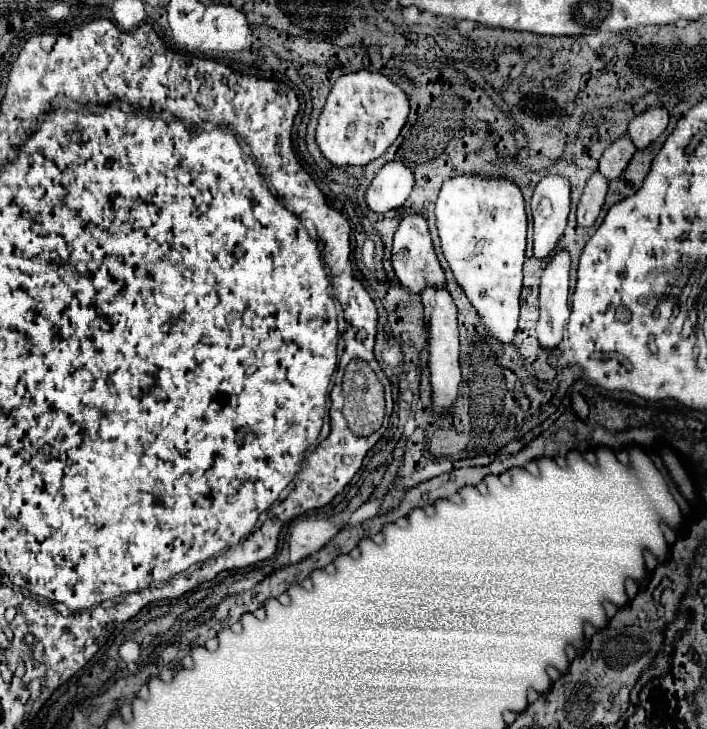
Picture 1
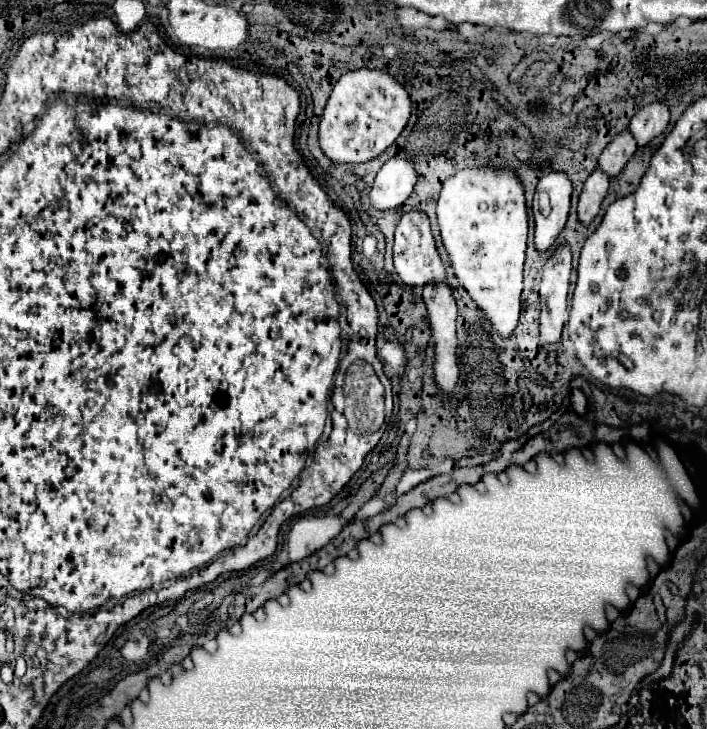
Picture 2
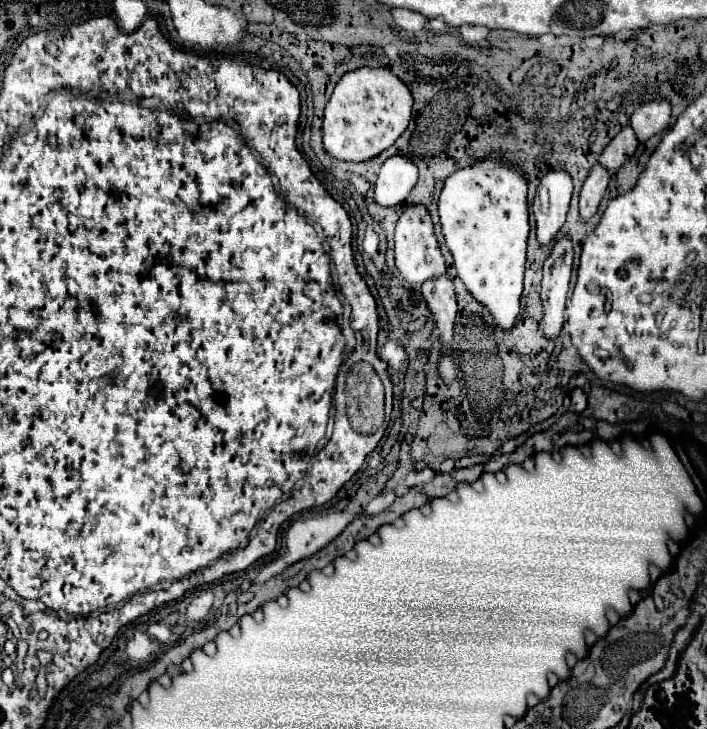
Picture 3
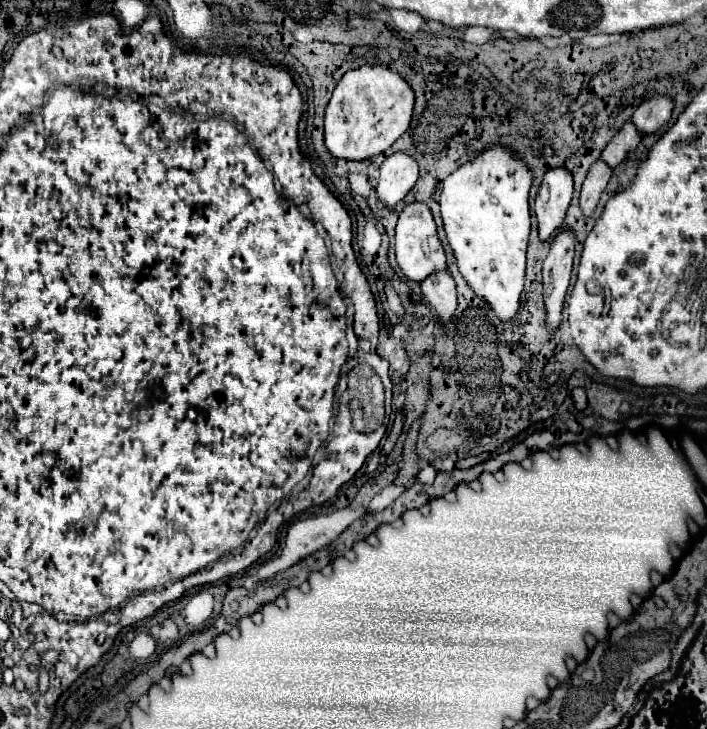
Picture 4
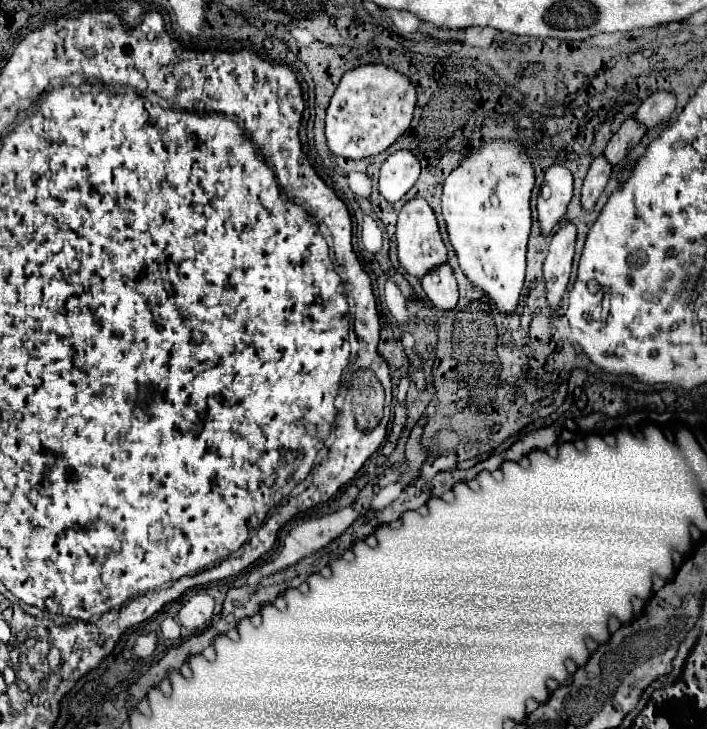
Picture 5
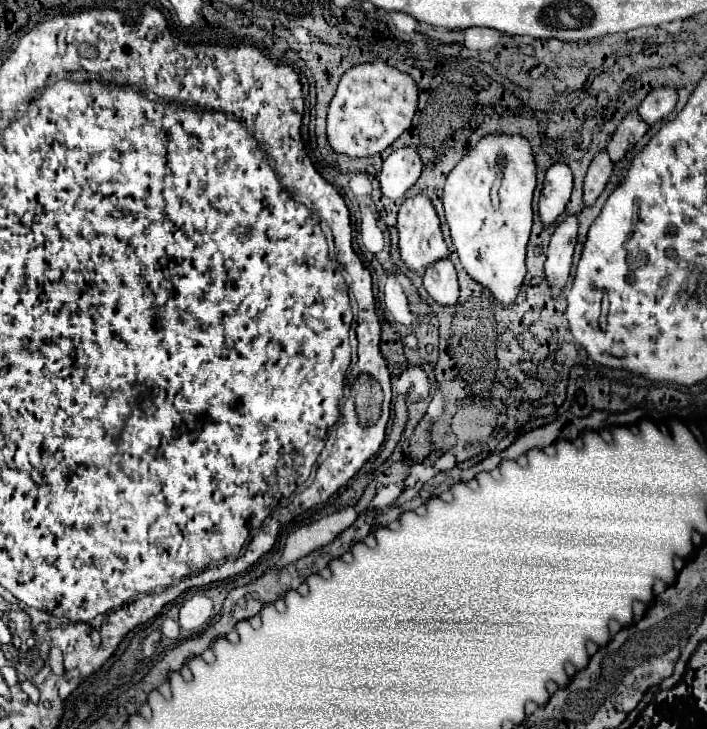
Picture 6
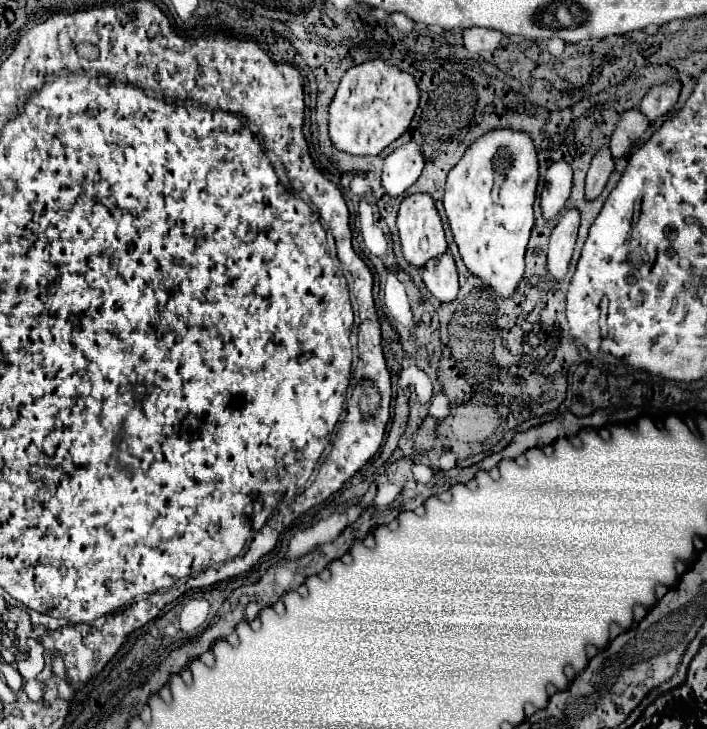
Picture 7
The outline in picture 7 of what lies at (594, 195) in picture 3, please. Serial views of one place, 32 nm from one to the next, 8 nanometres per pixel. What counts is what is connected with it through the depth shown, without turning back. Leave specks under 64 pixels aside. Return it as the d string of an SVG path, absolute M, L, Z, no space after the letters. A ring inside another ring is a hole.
M604 146L592 158L592 164L590 164L590 170L588 170L588 176L586 176L586 196L588 196L588 200L594 200L596 196L600 196L600 192L604 190L612 170L614 170L614 160L612 160L610 148Z

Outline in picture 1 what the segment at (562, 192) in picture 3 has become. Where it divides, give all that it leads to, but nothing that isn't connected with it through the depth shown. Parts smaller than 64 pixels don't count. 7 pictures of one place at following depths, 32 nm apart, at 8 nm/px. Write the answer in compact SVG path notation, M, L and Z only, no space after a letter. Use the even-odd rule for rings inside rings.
M560 174L544 176L530 204L534 216L534 254L546 258L564 234L570 212L570 182Z

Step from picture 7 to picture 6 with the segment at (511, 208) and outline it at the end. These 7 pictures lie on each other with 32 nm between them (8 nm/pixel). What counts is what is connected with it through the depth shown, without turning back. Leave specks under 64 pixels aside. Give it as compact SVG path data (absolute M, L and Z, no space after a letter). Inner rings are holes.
M522 134L484 136L446 178L442 202L462 266L504 304L516 300L526 274L524 258L532 228L534 188L534 150Z

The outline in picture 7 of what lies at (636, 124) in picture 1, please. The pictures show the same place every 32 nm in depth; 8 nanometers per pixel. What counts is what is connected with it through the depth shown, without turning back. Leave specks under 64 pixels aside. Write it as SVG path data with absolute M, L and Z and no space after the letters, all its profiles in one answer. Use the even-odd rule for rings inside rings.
M678 80L654 86L644 96L640 110L644 110L644 116L648 116L650 122L654 122L656 118L668 114L668 110L676 104L678 94L680 94L680 82Z

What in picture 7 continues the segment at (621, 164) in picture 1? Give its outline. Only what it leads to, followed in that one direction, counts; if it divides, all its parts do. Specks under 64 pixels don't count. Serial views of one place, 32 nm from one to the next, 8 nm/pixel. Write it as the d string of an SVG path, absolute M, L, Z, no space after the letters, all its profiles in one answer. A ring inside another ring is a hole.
M638 108L624 112L612 134L612 140L610 140L612 156L622 158L632 148L632 144L636 144L640 140L640 136L646 132L648 126L650 126L648 118Z

